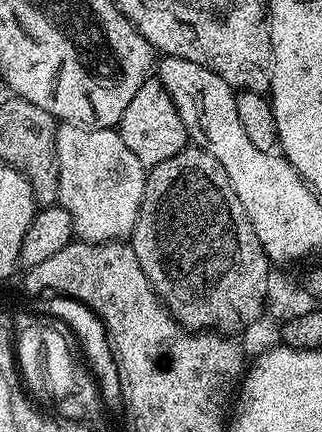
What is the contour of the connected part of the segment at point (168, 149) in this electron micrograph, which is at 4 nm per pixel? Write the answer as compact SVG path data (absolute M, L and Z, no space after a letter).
M148 79L144 85L137 87L137 95L133 95L129 107L125 107L125 115L121 115L117 128L121 139L125 139L125 147L141 159L144 167L165 163L165 159L173 159L173 155L189 145L185 123L181 123L181 115L173 99L158 79Z

